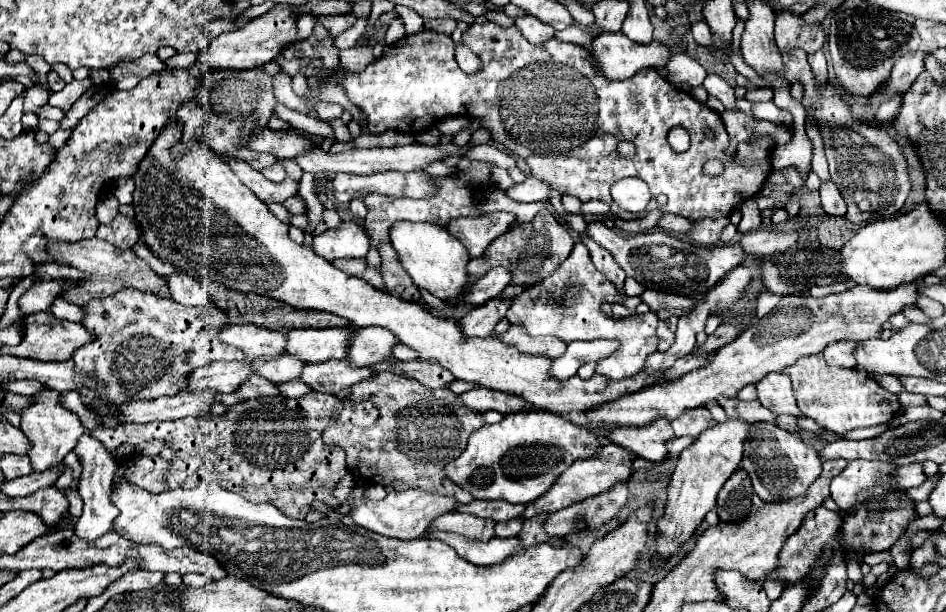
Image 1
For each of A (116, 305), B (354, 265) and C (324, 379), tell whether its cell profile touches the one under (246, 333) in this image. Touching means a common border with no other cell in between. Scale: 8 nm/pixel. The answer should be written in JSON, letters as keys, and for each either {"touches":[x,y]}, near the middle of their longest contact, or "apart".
{"A":{"touches":[229,343]},"B":"apart","C":"apart"}

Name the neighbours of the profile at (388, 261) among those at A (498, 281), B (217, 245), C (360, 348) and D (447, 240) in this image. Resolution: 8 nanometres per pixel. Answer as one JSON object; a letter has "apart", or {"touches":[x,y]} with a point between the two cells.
{"A":"apart","B":{"touches":[401,297]},"C":"apart","D":{"touches":[413,281]}}

